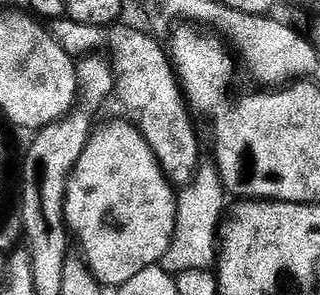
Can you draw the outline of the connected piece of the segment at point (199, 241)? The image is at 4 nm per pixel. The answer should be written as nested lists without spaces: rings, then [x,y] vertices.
[[[199,167],[198,177],[194,179],[194,183],[181,189],[176,196],[178,209],[176,210],[174,240],[160,261],[161,267],[171,274],[184,270],[213,269],[220,255],[218,227],[222,224],[222,211],[226,208],[228,193],[218,176],[217,167],[206,167]]]

